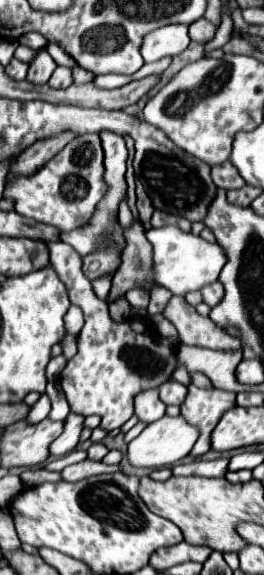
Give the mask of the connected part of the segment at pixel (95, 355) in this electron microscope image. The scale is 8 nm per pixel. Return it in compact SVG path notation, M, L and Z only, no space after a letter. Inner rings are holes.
M64 241L48 243L50 263L68 289L70 303L80 305L84 311L84 327L78 335L78 353L68 359L60 373L60 387L74 413L100 415L100 427L112 431L122 427L134 413L134 397L140 391L156 389L170 379L176 367L176 347L170 339L160 339L148 333L148 325L132 319L126 323L114 323L108 315L108 305L100 301L92 289L92 281L82 273L80 255Z

